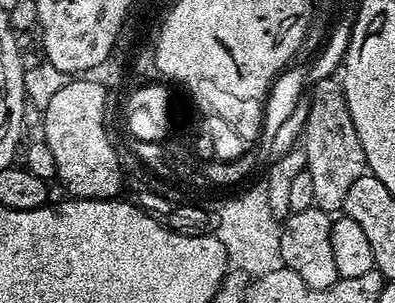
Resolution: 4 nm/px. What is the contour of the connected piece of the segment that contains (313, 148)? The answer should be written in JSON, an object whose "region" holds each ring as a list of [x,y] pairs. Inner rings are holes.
{"region":[[[338,79],[316,80],[310,85],[309,114],[301,135],[301,147],[307,159],[305,170],[309,178],[313,178],[315,207],[328,214],[338,213],[353,182],[368,171],[365,150],[361,138],[357,138],[357,126],[353,126],[353,114],[349,114],[349,102]]]}

